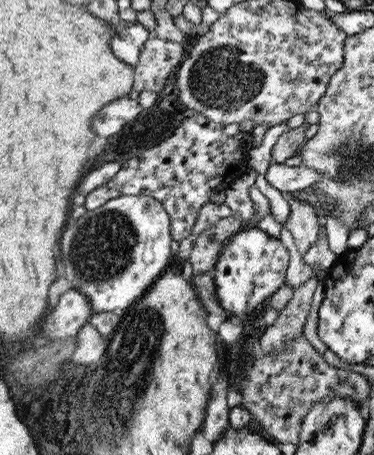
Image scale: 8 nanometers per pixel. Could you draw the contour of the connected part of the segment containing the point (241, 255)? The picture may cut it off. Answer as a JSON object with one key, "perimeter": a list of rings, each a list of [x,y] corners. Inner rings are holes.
{"perimeter":[[[258,227],[243,229],[237,235],[233,235],[217,260],[214,270],[215,287],[217,287],[217,299],[225,311],[229,311],[229,320],[243,322],[247,315],[255,310],[267,296],[271,296],[277,288],[281,288],[285,282],[285,270],[289,264],[287,248],[283,241],[269,236]]]}

